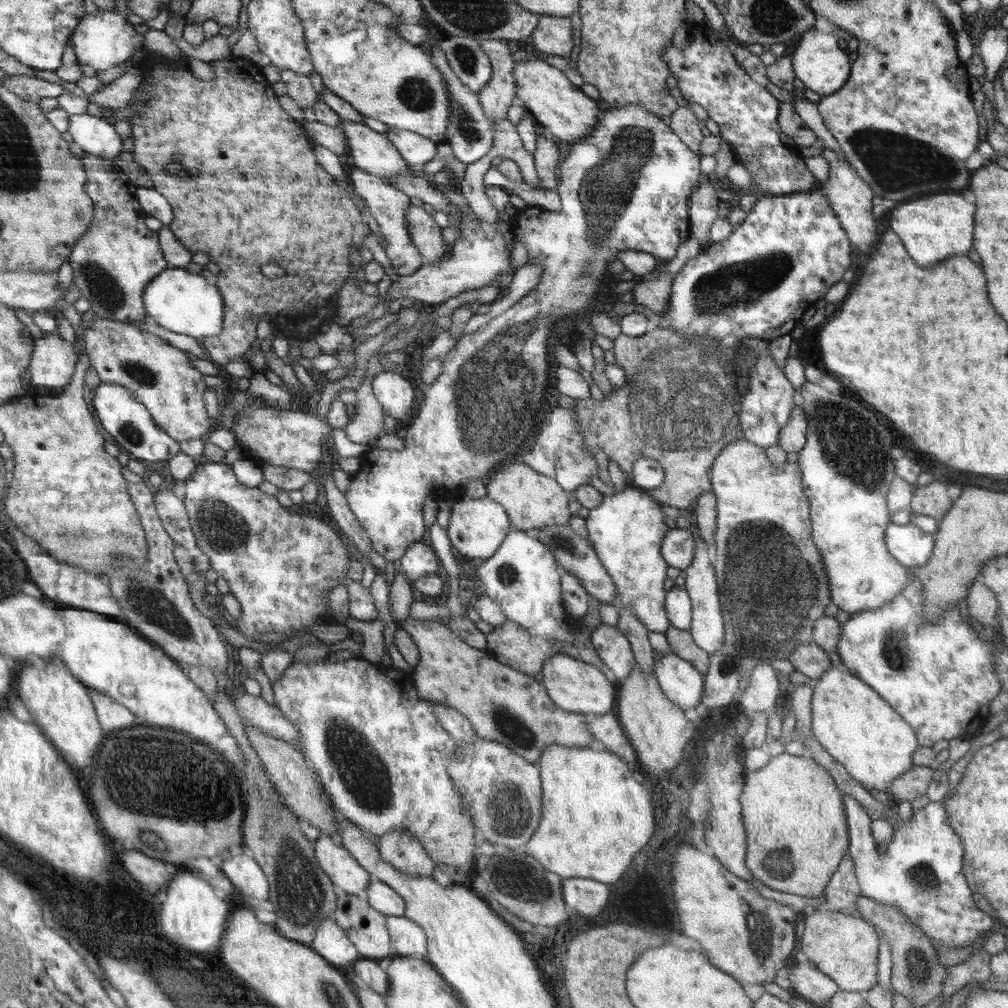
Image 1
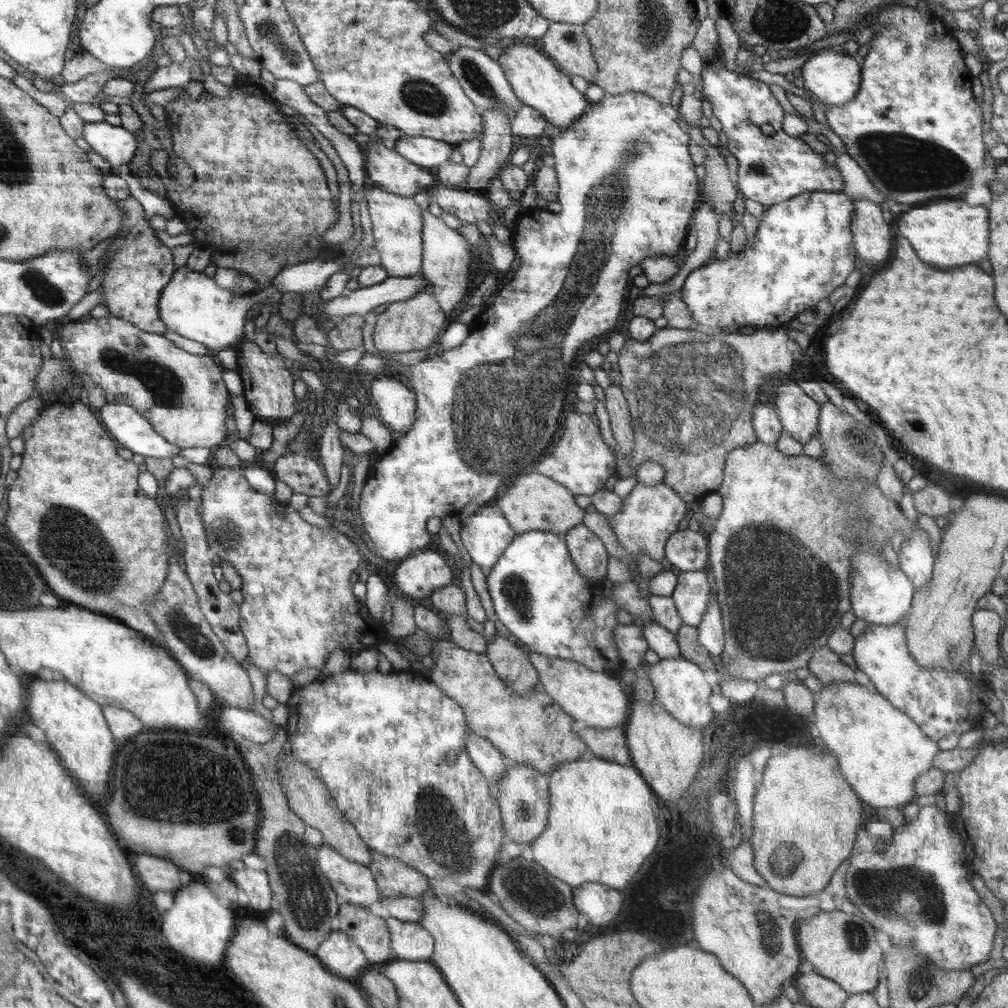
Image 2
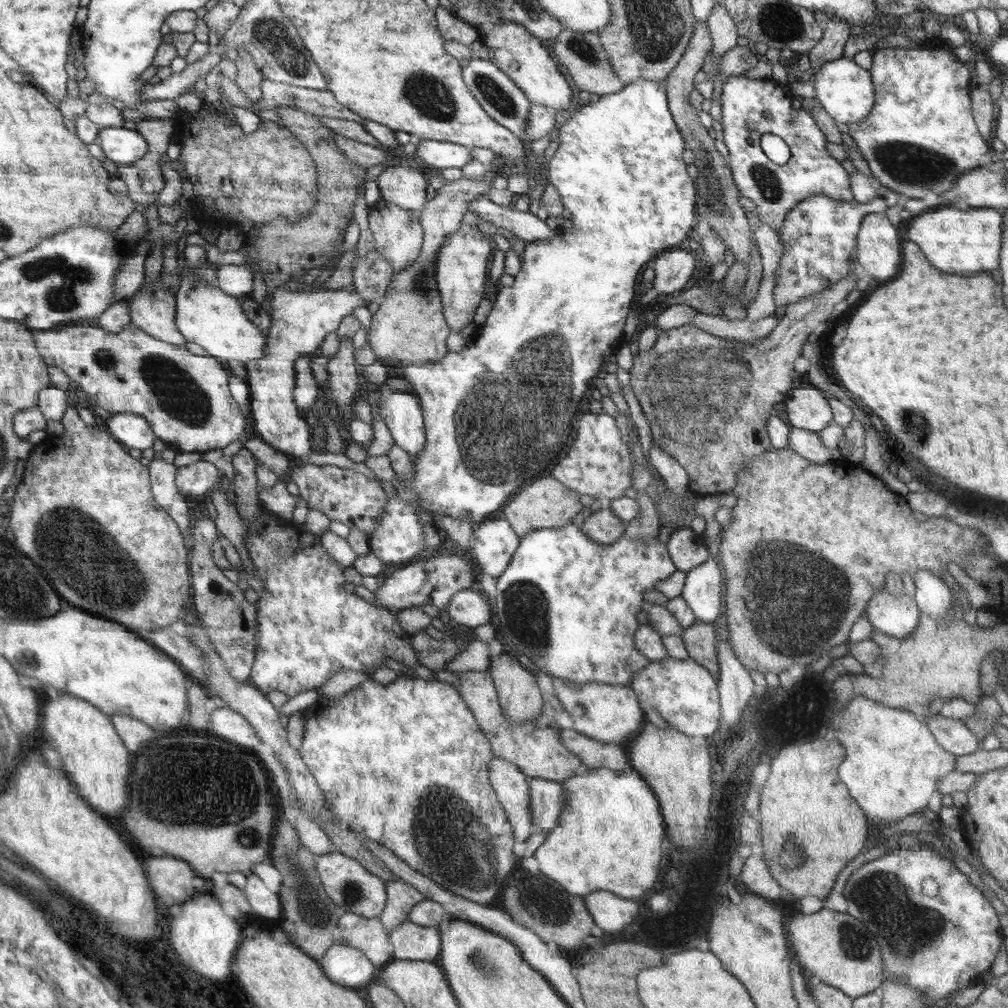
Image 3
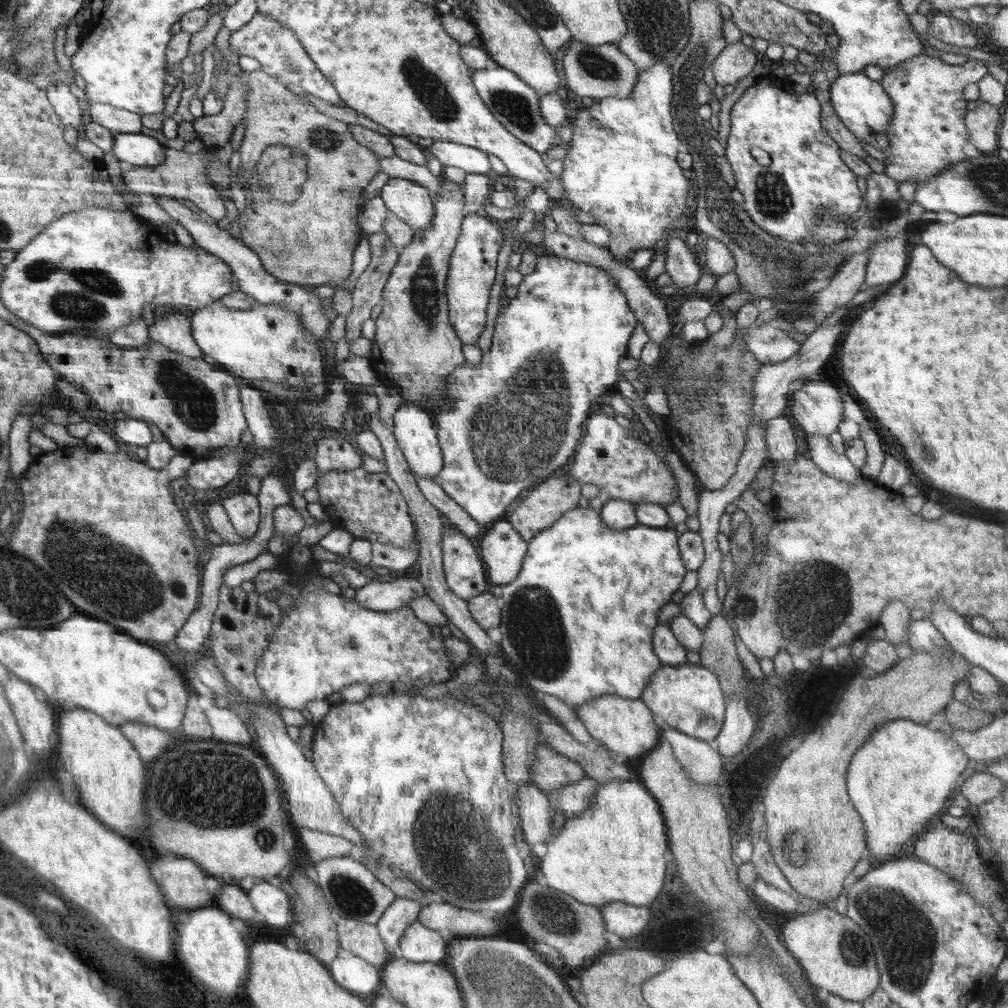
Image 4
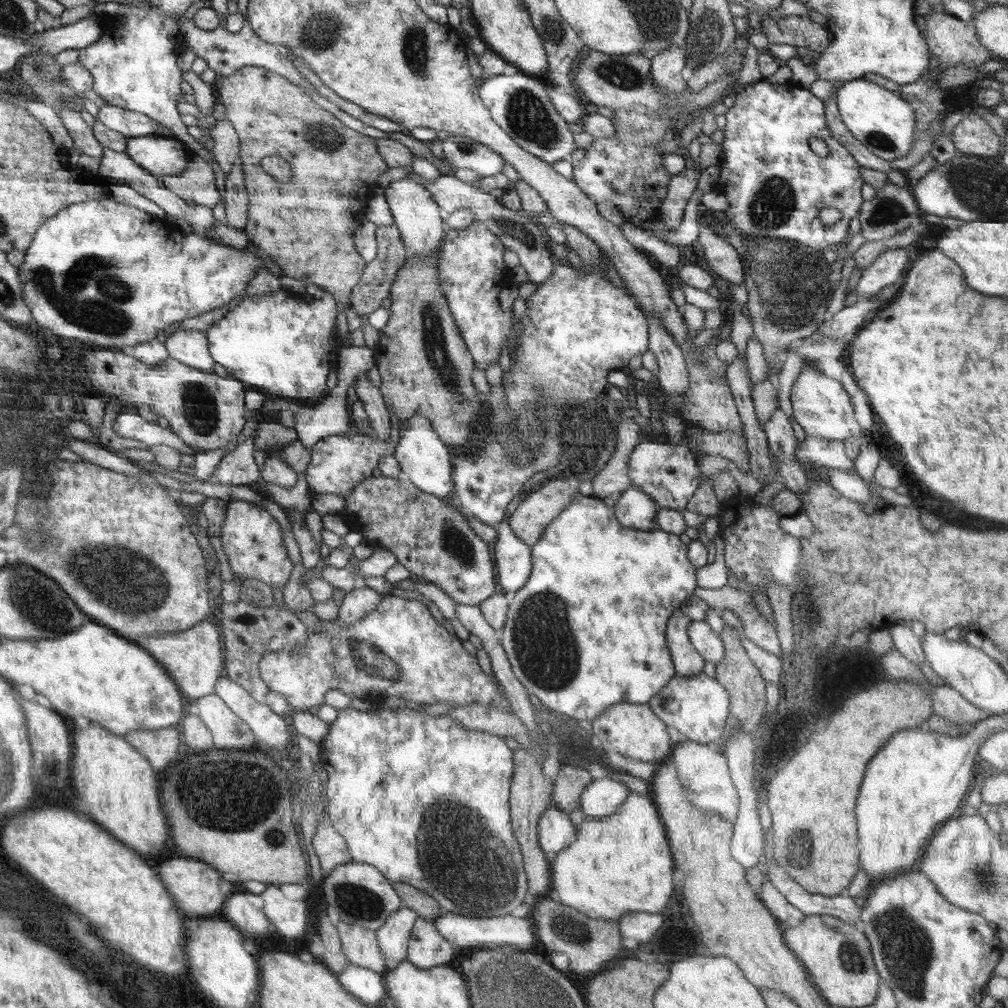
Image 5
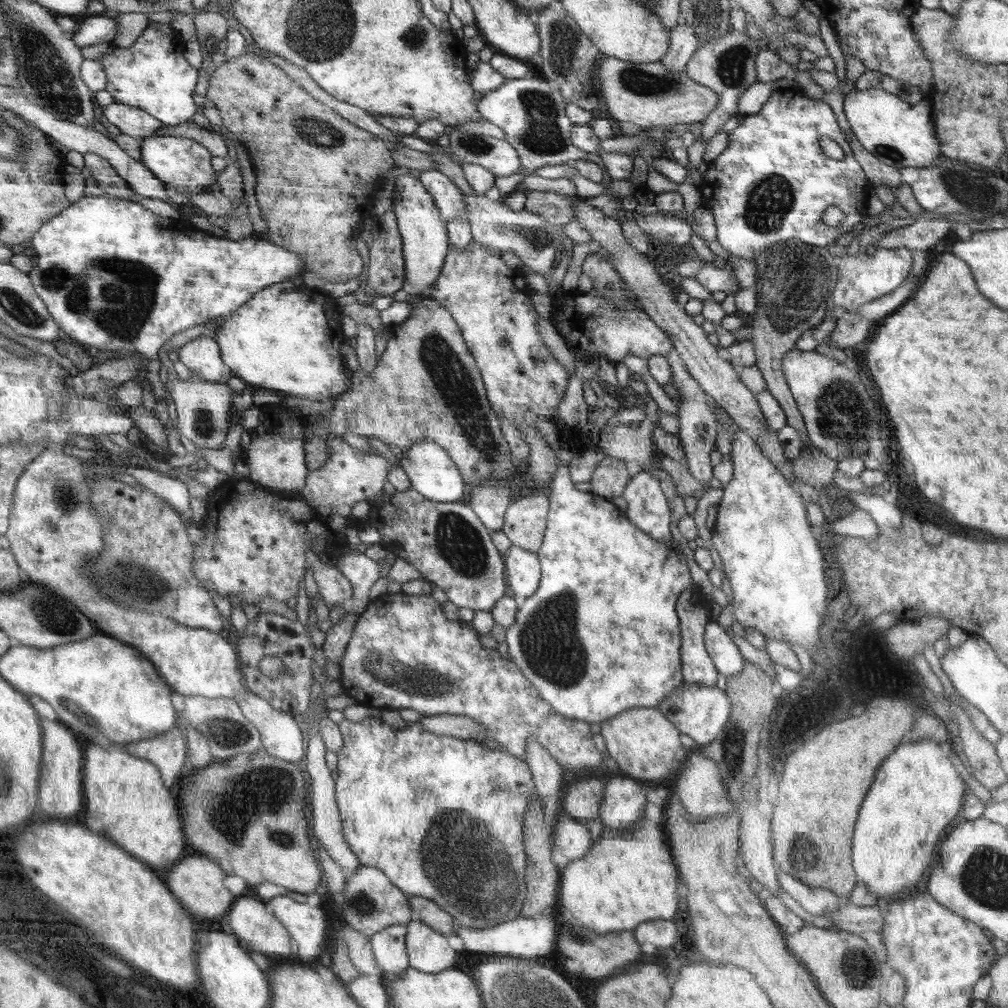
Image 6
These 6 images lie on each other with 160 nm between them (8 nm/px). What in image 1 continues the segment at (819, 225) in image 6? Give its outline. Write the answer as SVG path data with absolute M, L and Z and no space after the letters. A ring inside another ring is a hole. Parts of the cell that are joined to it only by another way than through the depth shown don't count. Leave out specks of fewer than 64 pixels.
M706 24L690 25L689 38L684 49L668 45L663 50L663 60L669 68L671 75L676 78L678 90L682 93L682 98L694 104L700 104L708 111L708 117L720 128L720 136L727 140L735 152L736 161L747 168L753 178L749 192L757 194L758 197L772 195L789 195L799 192L810 192L816 188L816 177L812 175L806 165L804 158L797 153L793 147L781 134L777 116L780 108L779 102L767 89L756 83L737 63L733 53L738 49L737 42L734 42L733 35L730 34L729 27L723 29L728 33L728 40L722 39L720 33Z

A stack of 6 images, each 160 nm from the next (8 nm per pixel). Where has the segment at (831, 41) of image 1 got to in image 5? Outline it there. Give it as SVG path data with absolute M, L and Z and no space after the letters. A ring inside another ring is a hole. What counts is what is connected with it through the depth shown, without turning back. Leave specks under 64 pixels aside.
M862 78L843 82L835 97L842 122L870 152L892 164L893 160L906 156L912 149L916 140L914 108L897 92Z

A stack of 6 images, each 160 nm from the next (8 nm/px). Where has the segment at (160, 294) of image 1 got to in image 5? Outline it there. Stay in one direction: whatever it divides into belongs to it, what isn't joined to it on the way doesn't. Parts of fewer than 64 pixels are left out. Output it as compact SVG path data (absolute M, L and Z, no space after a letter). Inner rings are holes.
M283 289L238 300L205 334L209 338L213 359L226 368L229 376L242 380L248 388L270 392L267 395L274 399L276 396L304 400L324 398L326 376L330 372L330 366L336 366L336 358L332 356L338 354L338 342L334 334L336 314L336 300L329 292L326 292L322 299L315 300L295 296L289 290Z

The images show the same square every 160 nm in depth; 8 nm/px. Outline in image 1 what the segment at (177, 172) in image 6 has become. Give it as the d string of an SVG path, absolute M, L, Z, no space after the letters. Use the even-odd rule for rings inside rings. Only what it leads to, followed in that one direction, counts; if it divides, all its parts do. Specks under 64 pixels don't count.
M74 114L68 118L68 132L86 153L113 159L122 150L122 140L106 118Z

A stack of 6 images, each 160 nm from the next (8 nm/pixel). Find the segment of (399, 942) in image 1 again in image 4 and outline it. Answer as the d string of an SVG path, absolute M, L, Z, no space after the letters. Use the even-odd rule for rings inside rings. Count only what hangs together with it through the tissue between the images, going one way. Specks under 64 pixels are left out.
M419 920L409 924L401 944L401 957L414 962L444 962L450 939L423 925Z

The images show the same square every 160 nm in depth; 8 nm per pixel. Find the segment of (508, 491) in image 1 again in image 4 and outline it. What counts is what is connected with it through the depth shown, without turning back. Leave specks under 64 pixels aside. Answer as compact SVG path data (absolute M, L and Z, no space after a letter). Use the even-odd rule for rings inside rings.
M569 474L558 477L548 477L540 484L529 489L526 494L516 503L507 520L517 529L521 536L527 541L534 539L538 533L546 528L550 528L566 511L572 511L578 507L578 500L581 495L580 480L576 480Z

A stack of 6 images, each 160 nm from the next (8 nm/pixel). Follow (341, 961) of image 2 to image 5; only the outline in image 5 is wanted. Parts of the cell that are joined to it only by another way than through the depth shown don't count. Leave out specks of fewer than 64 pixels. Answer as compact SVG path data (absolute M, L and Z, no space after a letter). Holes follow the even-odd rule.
M350 963L339 975L341 984L364 1004L380 1004L386 996L383 974Z

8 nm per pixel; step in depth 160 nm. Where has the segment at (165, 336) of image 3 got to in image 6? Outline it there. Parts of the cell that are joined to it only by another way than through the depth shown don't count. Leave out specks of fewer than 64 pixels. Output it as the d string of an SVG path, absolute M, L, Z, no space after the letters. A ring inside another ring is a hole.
M196 338L195 340L188 342L188 344L184 344L184 346L178 350L178 356L180 362L183 362L193 374L200 376L202 380L212 383L226 384L229 378L234 376L232 371L230 371L229 365L224 363L221 356L221 346L218 345L215 338Z

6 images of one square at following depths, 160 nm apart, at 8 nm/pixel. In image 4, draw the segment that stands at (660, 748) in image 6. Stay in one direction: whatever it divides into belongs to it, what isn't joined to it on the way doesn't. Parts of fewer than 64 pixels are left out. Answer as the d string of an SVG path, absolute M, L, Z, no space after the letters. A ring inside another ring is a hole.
M604 695L597 699L589 700L588 703L581 704L575 709L577 718L583 722L584 728L591 734L592 738L599 740L601 744L612 752L617 752L623 756L638 760L644 755L654 750L655 746L662 740L660 722L653 714L652 709L640 699L624 698L620 695Z

